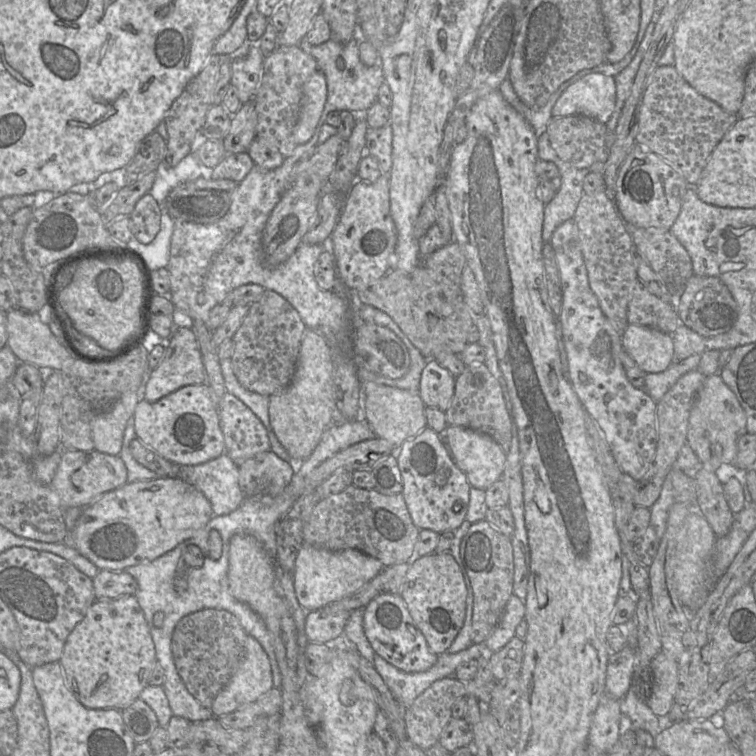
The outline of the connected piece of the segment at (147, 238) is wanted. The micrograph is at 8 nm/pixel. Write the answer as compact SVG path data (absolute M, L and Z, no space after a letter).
M149 193L145 194L136 203L129 217L133 239L143 244L152 242L161 223L161 209L157 201Z

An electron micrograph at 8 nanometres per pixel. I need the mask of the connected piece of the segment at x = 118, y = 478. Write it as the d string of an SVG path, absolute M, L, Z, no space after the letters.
M62 450L54 478L49 484L58 494L62 507L84 508L101 495L127 482L127 469L119 455L90 451Z

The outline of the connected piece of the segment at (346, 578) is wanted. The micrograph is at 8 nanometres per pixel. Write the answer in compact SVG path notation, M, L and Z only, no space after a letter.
M304 543L292 573L295 595L306 612L316 611L356 593L384 567L379 560L356 549L332 551Z

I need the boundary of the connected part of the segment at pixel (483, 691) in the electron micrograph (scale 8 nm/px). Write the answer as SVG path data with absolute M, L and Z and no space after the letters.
M455 676L446 677L434 682L419 697L416 698L410 708L405 711L405 725L407 739L427 751L439 742L443 730L452 719L452 707L460 698L473 696L480 702L488 704L492 697L492 692L497 685L497 681L486 683L485 685L476 685L473 681L460 681Z

